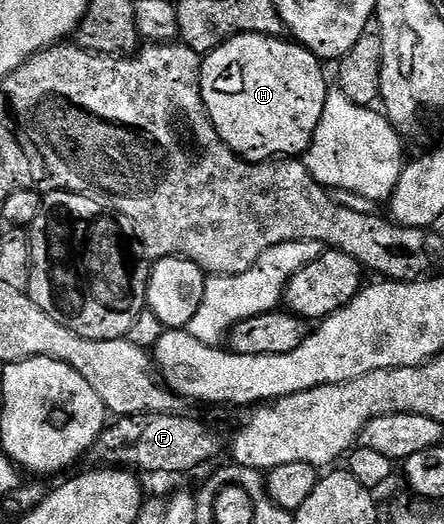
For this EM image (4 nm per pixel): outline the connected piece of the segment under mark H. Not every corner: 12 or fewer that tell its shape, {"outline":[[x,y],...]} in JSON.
{"outline":[[240,34],[201,63],[240,158],[304,155],[331,82],[288,37]]}

